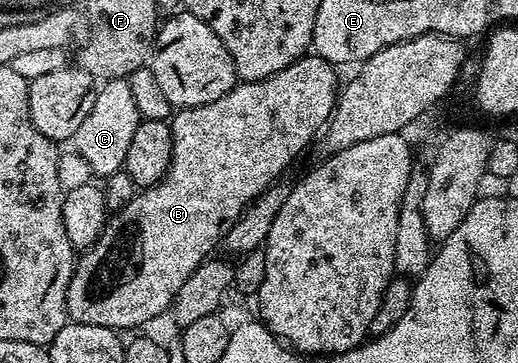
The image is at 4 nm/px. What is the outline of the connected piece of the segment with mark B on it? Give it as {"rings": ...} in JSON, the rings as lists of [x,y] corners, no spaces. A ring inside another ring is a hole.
{"rings":[[[305,54],[297,62],[293,62],[285,70],[281,70],[276,76],[270,76],[264,80],[249,80],[236,83],[235,87],[225,93],[217,102],[197,106],[196,108],[180,108],[170,117],[171,125],[171,164],[167,167],[167,174],[153,188],[144,188],[136,194],[124,208],[118,209],[103,225],[95,243],[86,249],[78,257],[75,270],[71,273],[71,281],[67,287],[67,314],[76,324],[92,324],[93,326],[105,326],[116,330],[123,328],[135,328],[138,324],[147,324],[154,316],[159,316],[170,309],[175,300],[177,290],[185,286],[185,278],[197,270],[197,266],[212,255],[211,252],[220,247],[224,233],[242,215],[243,211],[252,200],[262,195],[267,188],[280,179],[279,176],[303,151],[307,143],[314,141],[320,135],[321,129],[331,119],[331,113],[335,111],[337,93],[341,88],[341,80],[335,77],[336,65],[322,60],[314,54]]]}

